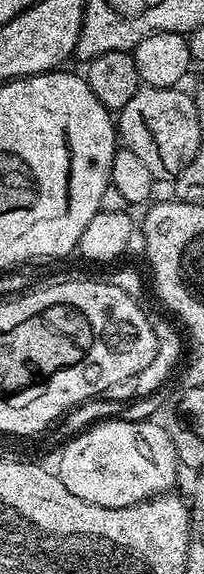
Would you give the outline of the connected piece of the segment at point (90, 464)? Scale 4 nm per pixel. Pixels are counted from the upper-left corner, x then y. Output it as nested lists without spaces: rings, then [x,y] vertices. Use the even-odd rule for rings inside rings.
[[[104,419],[75,436],[70,451],[62,452],[57,459],[56,475],[76,498],[109,508],[132,506],[169,493],[180,473],[172,438],[151,419]]]

